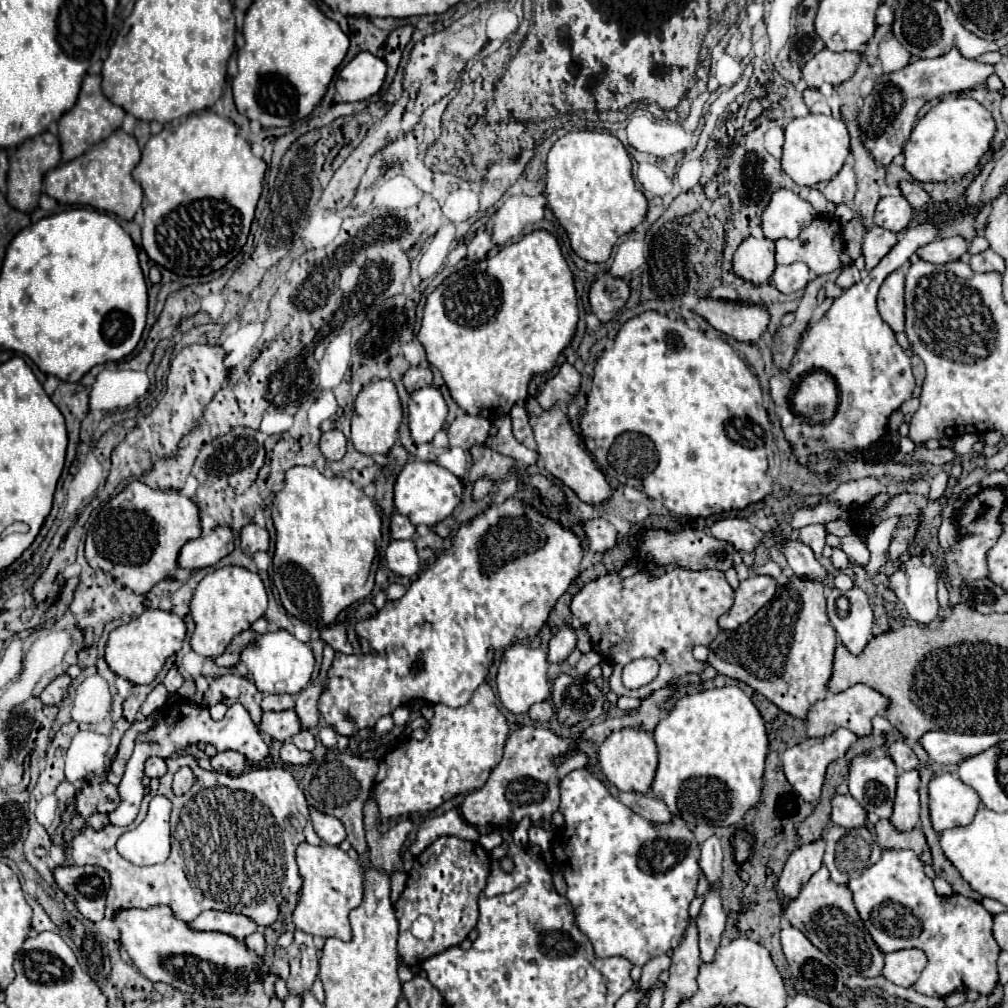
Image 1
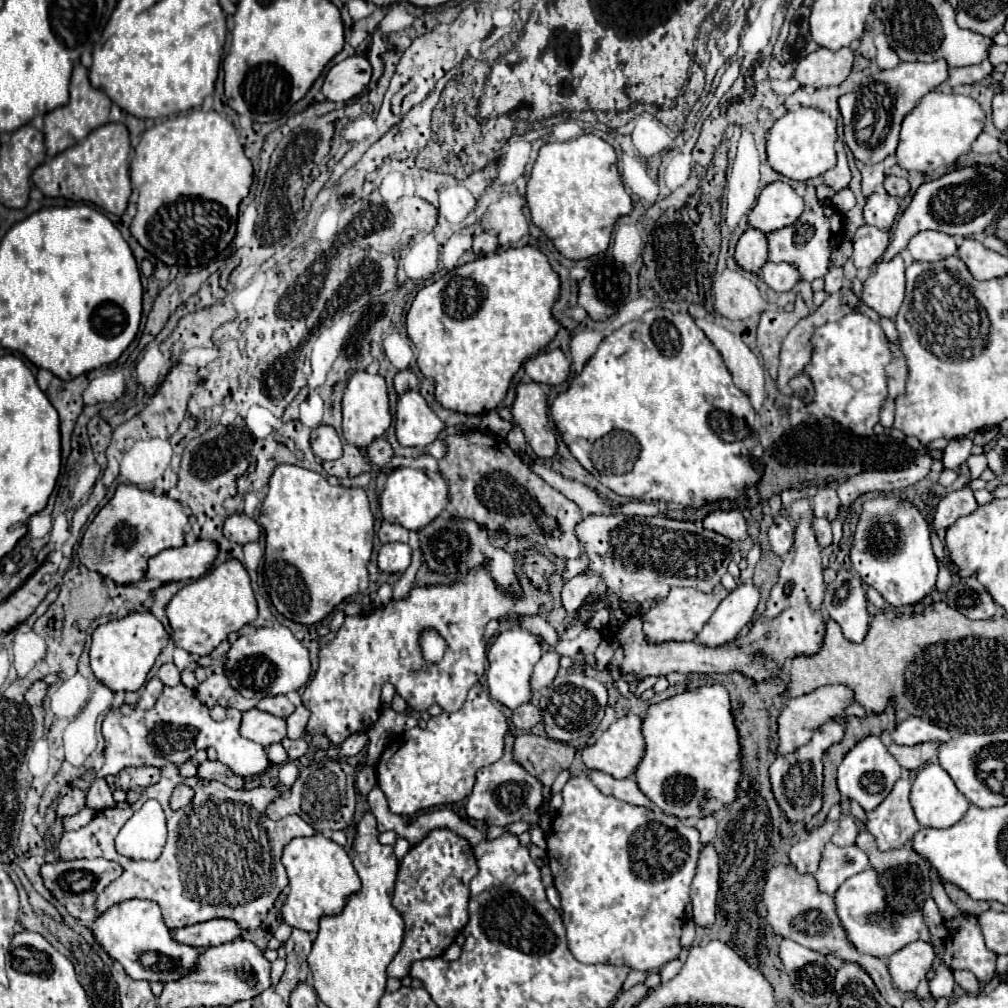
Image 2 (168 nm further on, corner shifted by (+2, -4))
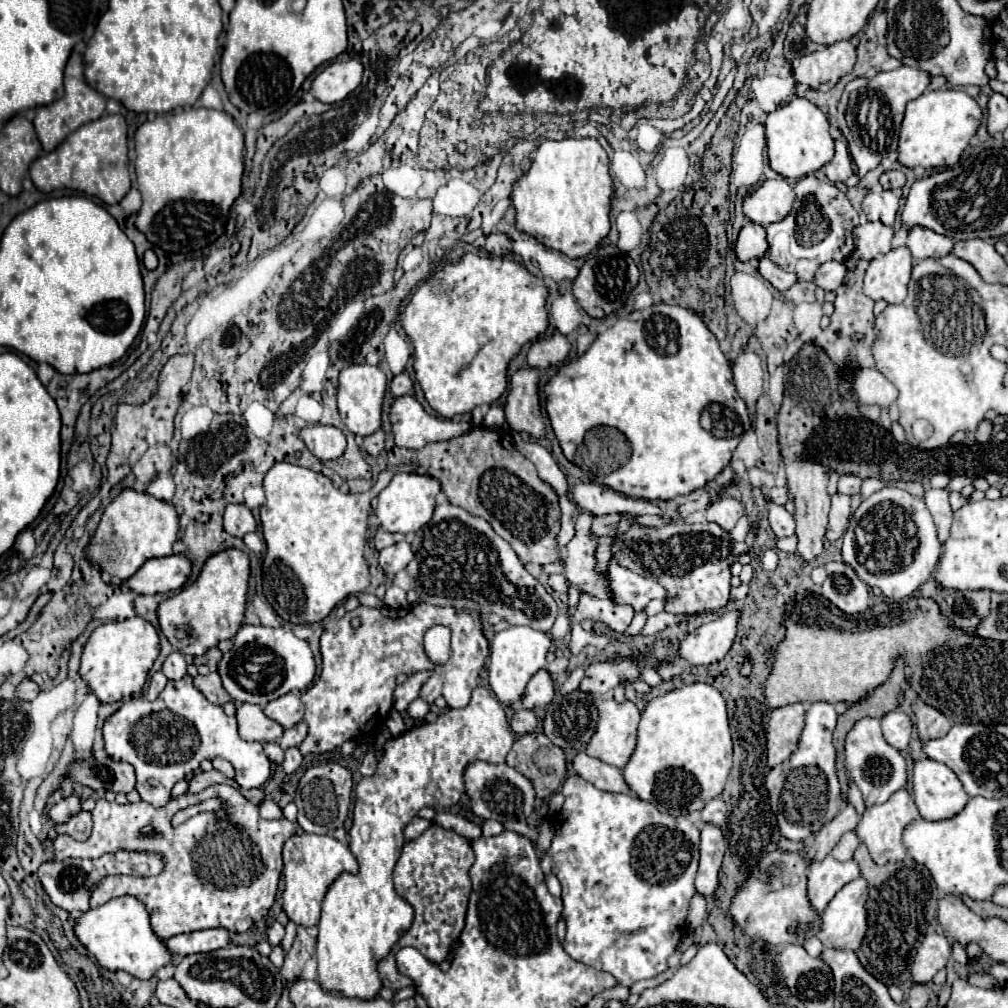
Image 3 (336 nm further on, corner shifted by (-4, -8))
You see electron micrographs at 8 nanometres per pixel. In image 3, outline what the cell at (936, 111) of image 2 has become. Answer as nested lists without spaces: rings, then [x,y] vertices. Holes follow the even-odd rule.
[[[939,89],[927,91],[907,105],[905,119],[899,135],[899,163],[905,167],[925,167],[925,169],[943,169],[953,167],[971,137],[977,133],[983,123],[983,111],[975,99],[963,91]]]

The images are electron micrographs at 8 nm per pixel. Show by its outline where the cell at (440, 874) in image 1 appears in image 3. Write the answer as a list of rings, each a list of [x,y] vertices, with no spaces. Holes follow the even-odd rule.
[[[435,823],[421,837],[405,843],[393,879],[399,897],[403,897],[415,909],[415,919],[411,929],[393,945],[391,953],[379,963],[379,973],[383,977],[385,987],[399,991],[413,983],[409,977],[397,971],[395,955],[403,947],[417,949],[423,957],[427,957],[433,963],[441,963],[449,957],[453,943],[457,943],[465,927],[465,913],[471,893],[469,869],[473,861],[475,861],[475,853],[471,849],[471,843],[465,837],[457,835],[455,831],[443,829]]]

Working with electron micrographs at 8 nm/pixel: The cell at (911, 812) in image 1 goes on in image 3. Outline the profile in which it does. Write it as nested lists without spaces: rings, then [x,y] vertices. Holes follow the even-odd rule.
[[[899,789],[885,803],[873,805],[873,807],[869,807],[863,813],[863,817],[861,817],[855,833],[871,849],[873,861],[879,863],[879,865],[885,865],[885,863],[901,861],[901,859],[907,857],[907,847],[903,845],[903,831],[915,819],[919,819],[919,811],[917,811],[917,805],[913,801],[913,797],[909,795],[907,789]]]

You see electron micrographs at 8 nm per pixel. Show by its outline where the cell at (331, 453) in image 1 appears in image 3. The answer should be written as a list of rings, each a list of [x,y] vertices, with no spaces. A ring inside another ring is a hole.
[[[311,425],[301,431],[301,439],[319,461],[337,459],[345,453],[345,435],[333,425]]]

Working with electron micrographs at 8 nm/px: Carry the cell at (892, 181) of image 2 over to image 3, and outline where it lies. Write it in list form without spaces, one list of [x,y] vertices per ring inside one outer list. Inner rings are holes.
[[[887,171],[881,175],[883,189],[903,189],[905,187],[905,175],[901,171]]]

